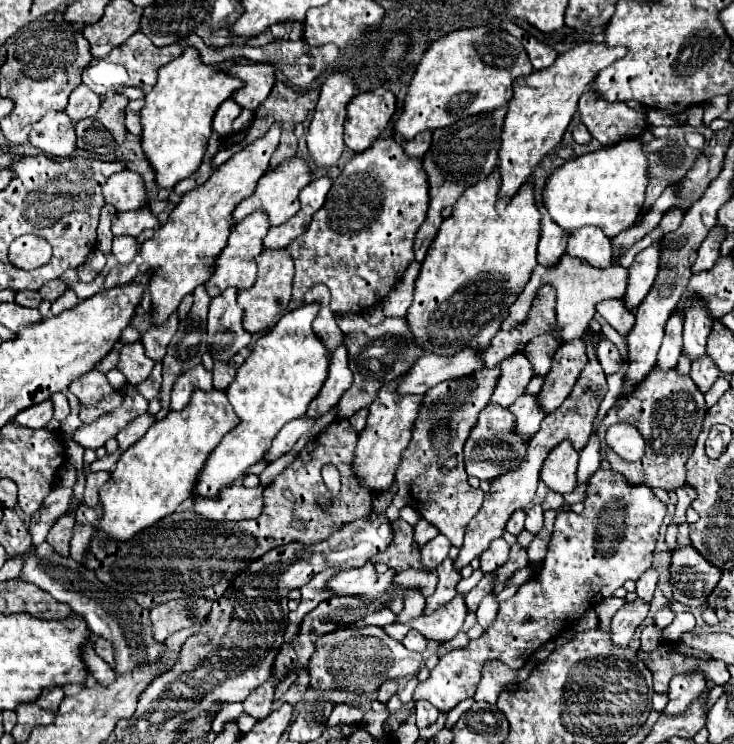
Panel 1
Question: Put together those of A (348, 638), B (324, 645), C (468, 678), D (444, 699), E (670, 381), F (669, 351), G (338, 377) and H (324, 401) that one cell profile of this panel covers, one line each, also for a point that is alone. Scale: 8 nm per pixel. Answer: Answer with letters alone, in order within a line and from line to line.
A B
C D
E
F
G H

